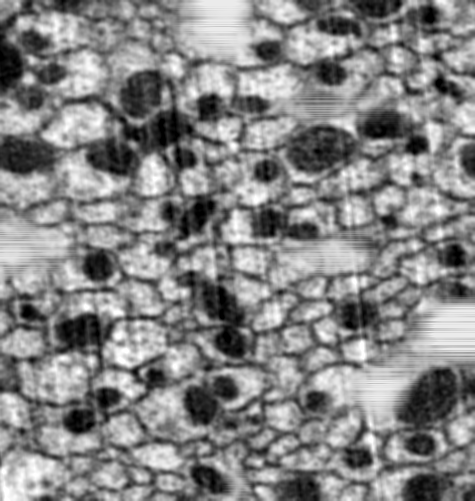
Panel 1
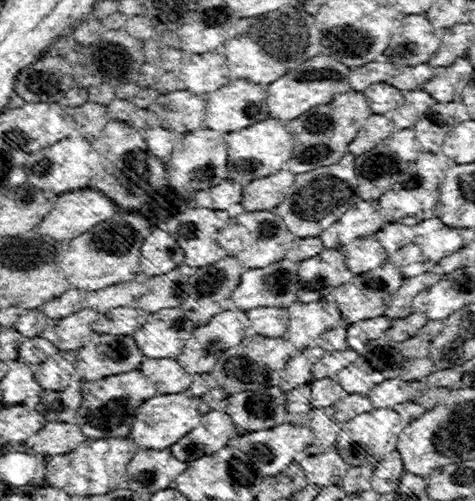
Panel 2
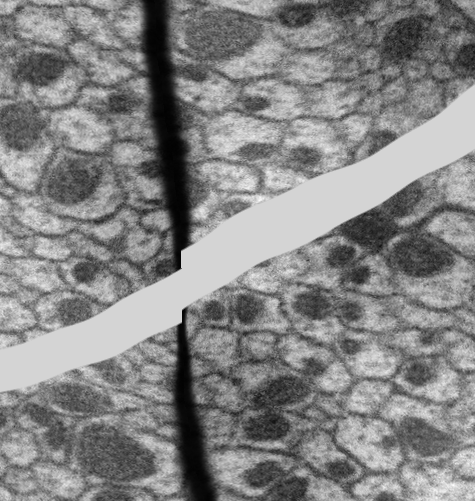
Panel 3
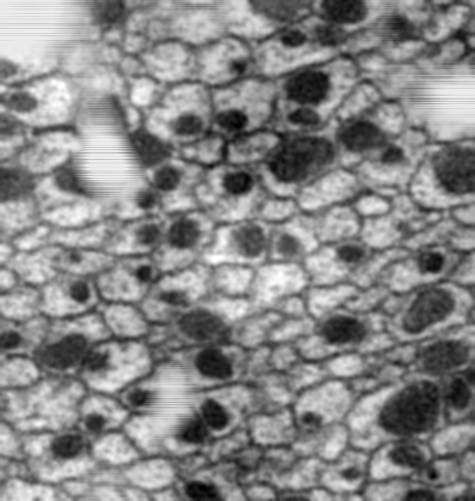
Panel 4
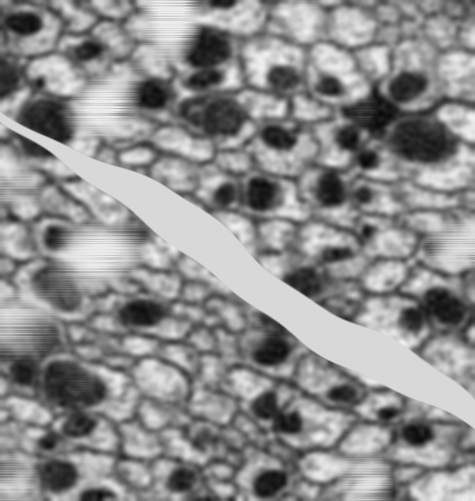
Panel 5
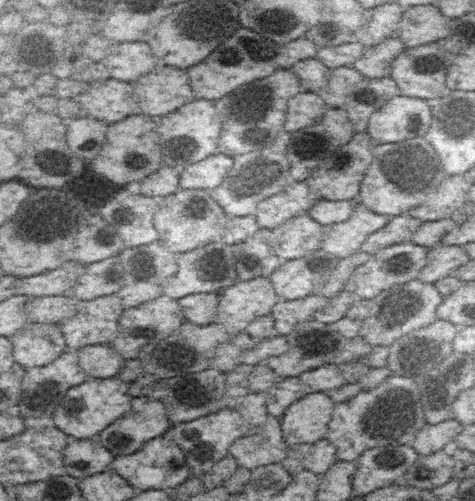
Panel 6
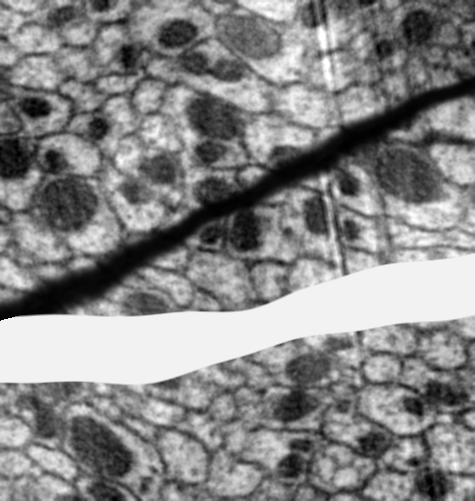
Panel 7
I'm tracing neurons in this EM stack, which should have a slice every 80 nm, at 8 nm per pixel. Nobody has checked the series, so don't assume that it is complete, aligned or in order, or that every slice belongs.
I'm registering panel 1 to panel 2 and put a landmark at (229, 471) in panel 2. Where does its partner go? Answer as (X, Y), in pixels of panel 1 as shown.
(188, 402)

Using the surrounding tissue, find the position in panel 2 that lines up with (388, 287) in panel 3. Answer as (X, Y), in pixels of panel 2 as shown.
(145, 266)

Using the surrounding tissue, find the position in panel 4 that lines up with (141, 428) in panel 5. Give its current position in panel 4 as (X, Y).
(343, 459)

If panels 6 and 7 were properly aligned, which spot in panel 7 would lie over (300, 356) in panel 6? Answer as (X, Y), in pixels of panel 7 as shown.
(181, 385)

